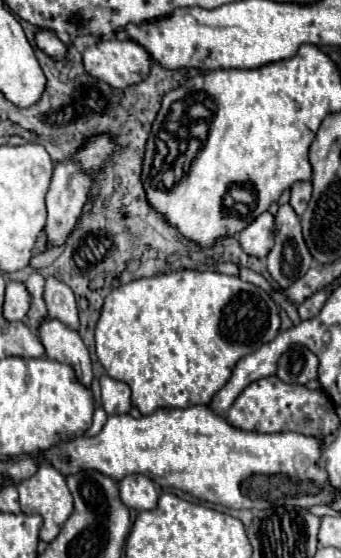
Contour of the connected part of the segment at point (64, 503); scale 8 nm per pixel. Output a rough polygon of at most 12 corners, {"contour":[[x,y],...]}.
{"contour":[[39,462],[17,484],[23,512],[43,516],[39,538],[51,542],[73,510],[65,476]]}

